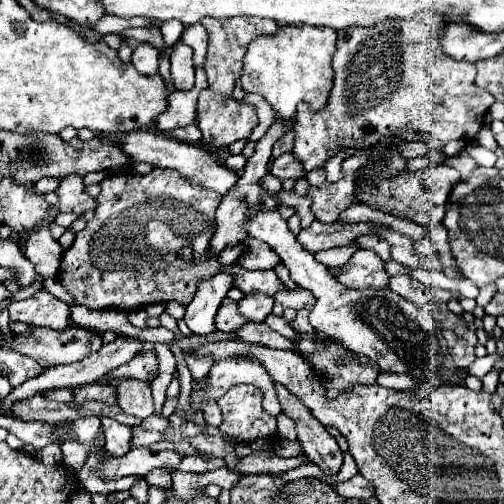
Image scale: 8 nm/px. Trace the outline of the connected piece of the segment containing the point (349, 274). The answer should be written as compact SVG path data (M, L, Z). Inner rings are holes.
M358 249L334 277L340 283L344 283L344 287L352 289L364 289L364 287L382 289L388 285L390 279L384 269L384 261L370 249Z

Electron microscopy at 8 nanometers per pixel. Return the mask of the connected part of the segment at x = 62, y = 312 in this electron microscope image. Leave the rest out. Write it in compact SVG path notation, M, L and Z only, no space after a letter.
M46 289L24 301L12 301L8 305L10 321L24 321L34 327L66 329L70 325L70 309L64 301L52 297Z

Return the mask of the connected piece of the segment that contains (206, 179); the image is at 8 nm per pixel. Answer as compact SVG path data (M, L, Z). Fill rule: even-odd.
M130 131L126 133L126 139L118 145L120 151L124 151L128 155L128 159L132 163L150 163L154 167L170 167L180 171L184 177L188 177L194 185L198 187L208 187L220 195L228 193L228 189L238 181L238 173L230 171L224 165L218 165L206 151L202 151L196 145L190 143L182 143L178 139L166 137L162 133L150 133L150 131Z

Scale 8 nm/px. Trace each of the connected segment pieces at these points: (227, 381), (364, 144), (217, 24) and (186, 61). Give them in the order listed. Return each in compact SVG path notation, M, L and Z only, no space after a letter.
M232 357L232 359L214 363L210 373L206 375L206 387L192 391L190 401L188 401L190 409L202 411L204 401L218 401L236 383L252 383L254 387L262 389L264 409L274 417L282 413L274 383L270 383L270 375L258 361L246 359L246 357Z
M422 11L410 21L390 19L374 27L350 27L338 31L338 51L332 59L334 89L330 93L328 107L314 113L306 103L300 103L296 113L296 143L292 153L300 159L304 173L320 169L326 159L336 153L336 147L368 149L382 137L403 136L405 141L424 141L438 151L454 141L468 145L476 139L484 123L484 113L494 101L488 91L474 85L476 67L472 63L460 63L438 47L440 29L444 29L444 23L430 11Z
M230 17L230 19L202 19L202 25L208 31L210 45L208 45L208 61L204 63L204 69L208 73L210 89L216 93L230 95L234 89L236 79L242 73L242 57L246 53L246 47L252 39L260 35L272 35L278 31L276 21L264 21L260 17Z
M176 43L170 53L172 77L178 91L190 91L194 87L194 65L192 65L192 49Z

